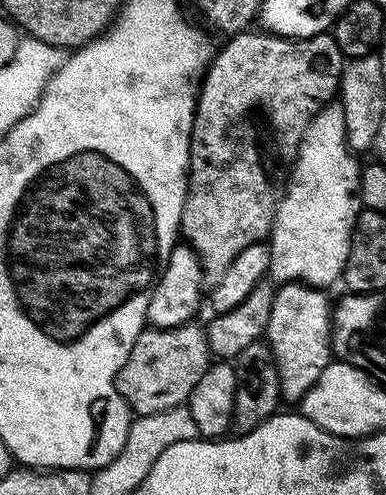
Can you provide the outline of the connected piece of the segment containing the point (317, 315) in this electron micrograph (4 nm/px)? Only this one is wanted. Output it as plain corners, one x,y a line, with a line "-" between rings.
284,282
276,289
274,310
270,310
270,322
266,333
268,349
274,354
274,362
280,379
281,401
299,405
300,399
322,378
322,370
333,363
332,310
327,291
303,282

